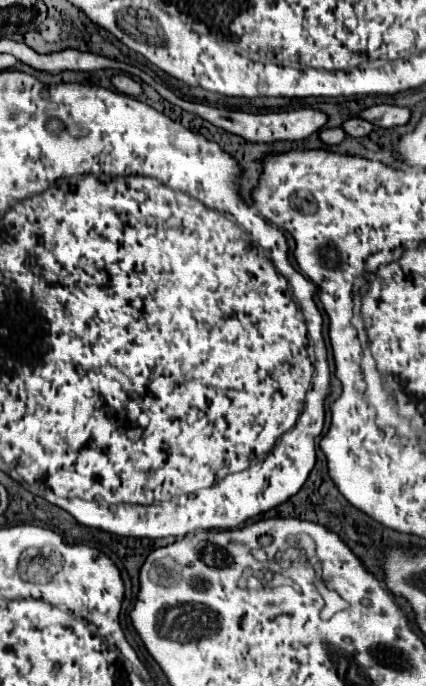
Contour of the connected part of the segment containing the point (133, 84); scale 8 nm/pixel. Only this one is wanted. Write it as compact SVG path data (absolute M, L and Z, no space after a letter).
M114 74L114 76L112 76L112 84L114 84L114 88L116 88L118 92L128 94L128 96L138 96L138 94L142 92L140 84L138 84L136 80L132 80L130 76L126 76L126 74Z

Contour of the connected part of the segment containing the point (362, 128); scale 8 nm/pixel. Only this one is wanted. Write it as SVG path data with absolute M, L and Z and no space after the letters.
M350 118L350 120L342 122L342 130L352 138L368 136L368 132L372 132L372 124L368 124L366 120L360 120L360 118Z

